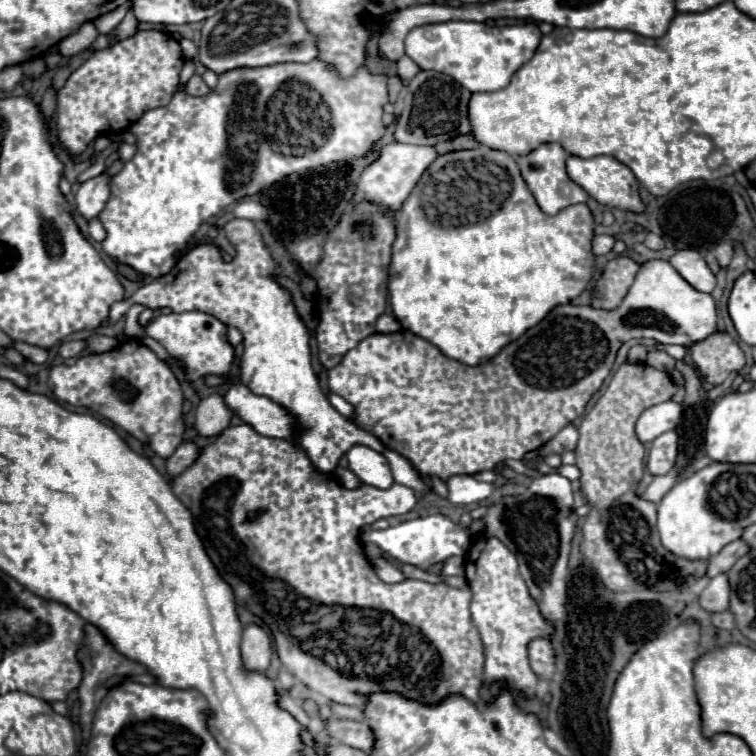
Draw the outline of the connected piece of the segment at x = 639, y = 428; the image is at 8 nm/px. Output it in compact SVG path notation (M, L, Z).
M667 400L663 404L657 404L657 406L647 408L639 416L639 420L635 424L637 438L645 444L645 442L655 440L663 432L673 430L679 424L679 420L681 420L681 410L683 410L681 404L677 404L673 400Z

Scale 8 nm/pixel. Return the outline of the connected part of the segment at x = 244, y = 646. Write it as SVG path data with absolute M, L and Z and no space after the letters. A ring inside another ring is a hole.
M259 624L245 626L243 640L241 640L241 654L243 654L243 664L249 670L255 670L255 672L267 670L273 648L271 648L269 634Z

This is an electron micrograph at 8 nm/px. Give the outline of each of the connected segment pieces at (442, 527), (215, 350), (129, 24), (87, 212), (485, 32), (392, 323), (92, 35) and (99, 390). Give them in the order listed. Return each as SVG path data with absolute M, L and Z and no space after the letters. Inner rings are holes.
M443 514L407 520L407 522L401 522L397 526L387 528L387 530L363 528L361 530L361 540L363 542L373 542L389 558L393 558L393 560L397 560L401 564L417 566L421 570L429 570L435 564L441 564L441 562L445 562L447 558L451 558L455 554L463 556L467 552L467 548L471 546L471 538L463 532L463 528L459 524L455 524L451 518L443 516Z
M183 312L183 314L161 314L149 322L145 334L155 338L159 344L165 346L173 360L181 360L185 364L183 380L195 382L205 376L223 376L231 384L239 384L241 378L229 378L231 364L235 360L235 348L227 342L227 326L219 322L215 316L203 312Z
M127 12L127 16L123 18L123 22L107 34L107 36L109 36L109 46L115 46L117 42L135 36L137 32L139 32L139 22L137 22L137 18L133 16L133 12Z
M101 174L97 178L91 178L91 180L83 182L75 194L77 212L85 220L93 220L105 208L107 198L109 198L109 176Z
M441 22L417 26L405 38L405 54L421 68L455 78L471 92L493 92L507 86L511 76L531 60L541 40L537 24L487 26L481 22Z
M381 314L381 316L377 318L377 332L389 334L389 332L399 332L399 330L401 330L401 326L399 326L399 322L397 322L395 316L391 316L391 314Z
M85 22L79 28L79 32L67 36L63 42L59 42L57 46L53 46L51 50L59 48L59 52L63 56L73 56L73 54L79 54L79 52L87 50L89 46L93 46L93 42L97 40L97 36L99 36L99 30L95 28L95 24L93 22Z
M127 340L117 348L107 354L81 356L73 366L53 366L49 372L49 388L59 400L97 412L141 442L147 442L157 456L169 458L185 434L179 378L141 340Z

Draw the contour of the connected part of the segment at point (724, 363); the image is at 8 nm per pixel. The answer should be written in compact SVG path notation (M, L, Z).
M715 332L709 338L695 342L691 350L693 364L713 386L721 384L731 372L739 372L745 366L745 354L729 334Z

